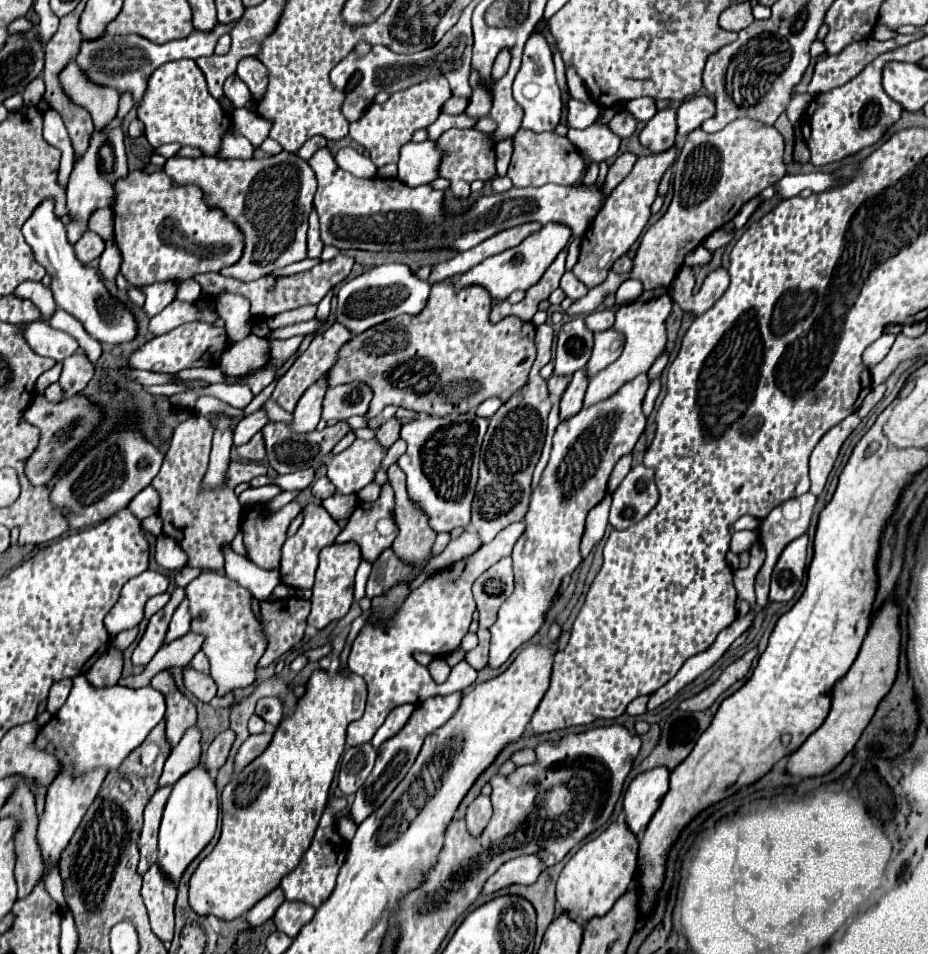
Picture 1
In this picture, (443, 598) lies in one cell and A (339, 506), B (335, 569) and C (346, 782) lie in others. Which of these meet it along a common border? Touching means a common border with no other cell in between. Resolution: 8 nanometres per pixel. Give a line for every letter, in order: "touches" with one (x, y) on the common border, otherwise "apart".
A: apart
B: apart
C: touches (358, 744)

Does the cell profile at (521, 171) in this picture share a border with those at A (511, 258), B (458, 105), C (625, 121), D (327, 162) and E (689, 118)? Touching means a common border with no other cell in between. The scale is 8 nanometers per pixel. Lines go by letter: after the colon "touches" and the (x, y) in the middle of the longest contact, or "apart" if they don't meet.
A: apart
B: apart
C: apart
D: touches (543, 184)
E: apart

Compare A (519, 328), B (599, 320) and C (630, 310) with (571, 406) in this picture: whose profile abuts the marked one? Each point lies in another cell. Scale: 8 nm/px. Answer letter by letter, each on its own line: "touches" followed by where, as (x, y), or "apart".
A: apart
B: apart
C: touches (584, 393)

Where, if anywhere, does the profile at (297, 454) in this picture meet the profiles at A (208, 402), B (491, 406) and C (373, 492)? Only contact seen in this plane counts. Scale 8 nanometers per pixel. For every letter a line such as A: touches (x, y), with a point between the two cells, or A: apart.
A: apart
B: apart
C: apart

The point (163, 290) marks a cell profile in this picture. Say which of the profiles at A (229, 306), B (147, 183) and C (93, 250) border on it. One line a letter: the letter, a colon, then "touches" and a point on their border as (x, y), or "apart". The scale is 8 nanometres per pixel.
A: apart
B: touches (157, 282)
C: apart

